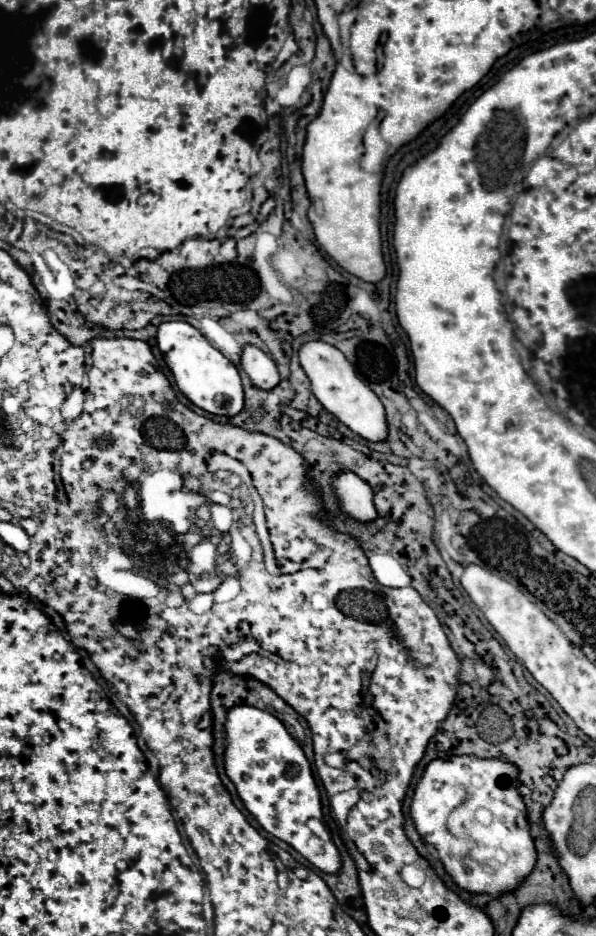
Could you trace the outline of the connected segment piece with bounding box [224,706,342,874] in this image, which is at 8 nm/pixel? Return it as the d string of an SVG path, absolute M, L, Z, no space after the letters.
M238 706L228 712L224 732L224 770L236 786L244 808L268 834L290 844L320 872L338 872L338 868L342 868L342 856L334 842L324 842L306 828L308 818L322 818L320 792L302 748L288 734L284 724L254 706Z

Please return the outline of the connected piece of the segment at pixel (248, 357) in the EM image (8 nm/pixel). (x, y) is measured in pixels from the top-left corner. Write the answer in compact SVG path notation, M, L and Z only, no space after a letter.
M246 346L242 352L242 368L252 380L252 384L260 390L272 390L280 384L280 374L276 370L274 360L258 350L256 346Z

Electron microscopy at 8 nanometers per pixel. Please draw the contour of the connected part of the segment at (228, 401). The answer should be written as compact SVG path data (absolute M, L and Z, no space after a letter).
M164 322L158 328L156 340L180 392L192 404L216 416L236 416L244 408L244 390L236 366L222 352L218 352L194 326L188 322Z

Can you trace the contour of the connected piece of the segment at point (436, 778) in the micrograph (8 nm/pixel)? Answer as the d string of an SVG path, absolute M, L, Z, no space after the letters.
M448 756L432 760L414 790L410 816L418 834L438 848L444 870L466 892L490 892L498 898L498 892L516 892L514 884L534 870L536 850L528 830L526 806L516 784L506 784L506 777L516 779L518 774L514 764L503 760Z

